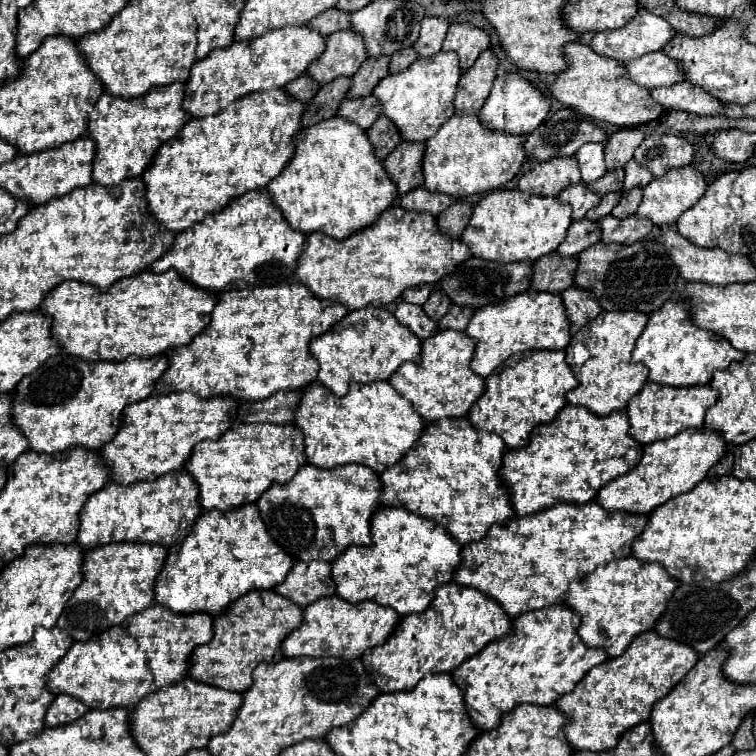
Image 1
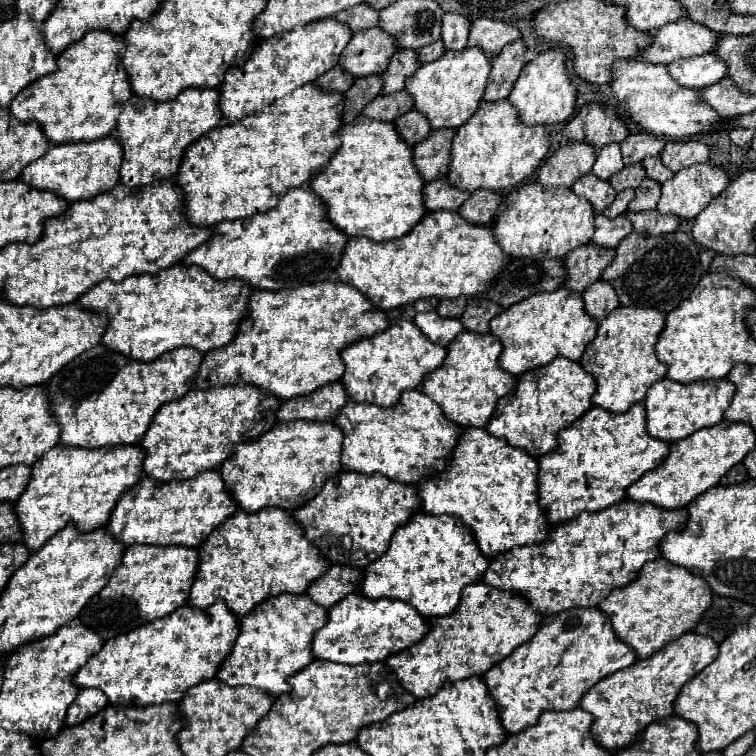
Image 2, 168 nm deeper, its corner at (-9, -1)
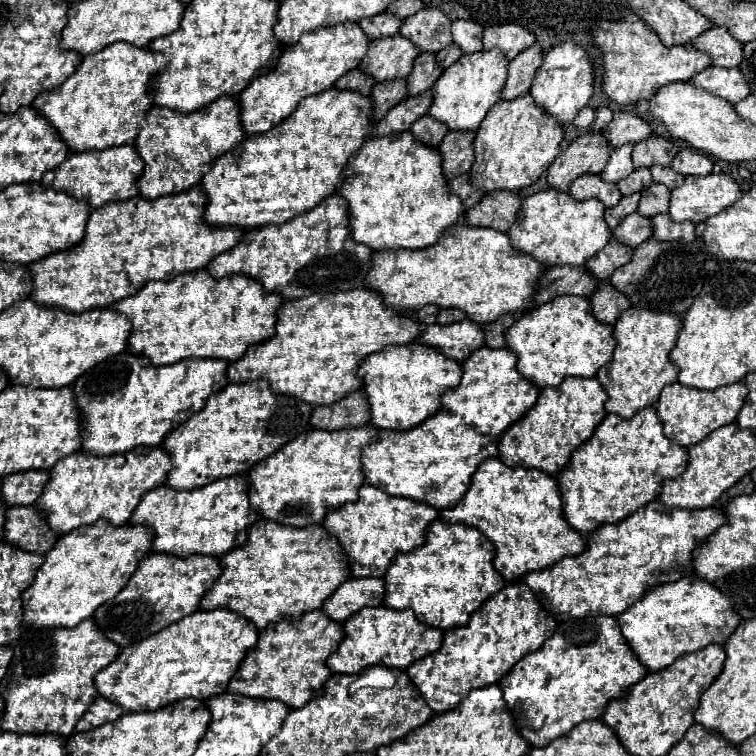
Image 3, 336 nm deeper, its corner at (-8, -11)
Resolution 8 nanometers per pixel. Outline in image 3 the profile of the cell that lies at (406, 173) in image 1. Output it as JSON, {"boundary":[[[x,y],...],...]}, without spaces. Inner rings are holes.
{"boundary":[[[451,130],[445,136],[443,144],[439,146],[439,152],[443,156],[443,170],[445,170],[447,180],[453,180],[453,178],[469,172],[469,168],[475,160],[473,140],[475,140],[475,132]]]}

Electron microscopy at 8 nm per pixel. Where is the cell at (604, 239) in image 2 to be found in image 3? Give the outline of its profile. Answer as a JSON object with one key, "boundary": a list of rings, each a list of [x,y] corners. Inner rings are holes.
{"boundary":[[[637,212],[629,214],[615,230],[613,230],[613,238],[621,240],[623,244],[635,248],[641,242],[649,240],[653,234],[653,226],[651,226],[651,218],[645,218]]]}

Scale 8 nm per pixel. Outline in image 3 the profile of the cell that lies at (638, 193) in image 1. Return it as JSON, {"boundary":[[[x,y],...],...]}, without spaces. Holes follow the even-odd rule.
{"boundary":[[[653,182],[649,188],[645,188],[641,192],[641,200],[639,200],[639,208],[637,212],[641,216],[655,216],[655,214],[661,214],[661,212],[667,212],[669,210],[669,200],[671,200],[671,190],[663,184],[657,184]]]}

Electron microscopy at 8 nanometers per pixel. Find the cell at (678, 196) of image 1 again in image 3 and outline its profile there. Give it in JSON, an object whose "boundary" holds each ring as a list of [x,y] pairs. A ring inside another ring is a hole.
{"boundary":[[[729,174],[689,176],[671,192],[669,214],[675,222],[705,222],[739,198],[741,188]]]}

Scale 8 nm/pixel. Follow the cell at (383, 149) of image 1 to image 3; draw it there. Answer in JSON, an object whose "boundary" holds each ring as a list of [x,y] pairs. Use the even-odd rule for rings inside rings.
{"boundary":[[[423,116],[423,118],[419,118],[419,120],[411,126],[411,132],[413,132],[413,136],[415,136],[417,140],[421,140],[423,144],[429,144],[429,146],[437,148],[437,146],[443,142],[443,138],[445,138],[445,134],[449,132],[449,128],[447,128],[447,124],[435,120],[433,116]]]}

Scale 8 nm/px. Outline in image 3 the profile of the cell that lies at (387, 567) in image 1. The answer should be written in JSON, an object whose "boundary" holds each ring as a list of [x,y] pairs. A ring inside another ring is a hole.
{"boundary":[[[435,520],[427,532],[427,544],[411,550],[407,554],[399,554],[395,564],[389,568],[389,572],[385,576],[385,590],[387,590],[385,606],[395,608],[395,610],[411,608],[415,612],[417,620],[421,620],[433,628],[449,630],[449,628],[463,626],[465,622],[469,622],[471,614],[477,608],[481,608],[481,602],[485,602],[489,596],[495,596],[497,592],[501,592],[501,588],[505,588],[505,584],[507,584],[503,580],[503,576],[495,570],[493,558],[495,558],[493,542],[487,536],[483,536],[477,528],[473,530],[471,526],[465,526],[465,524],[449,524],[443,520]]]}

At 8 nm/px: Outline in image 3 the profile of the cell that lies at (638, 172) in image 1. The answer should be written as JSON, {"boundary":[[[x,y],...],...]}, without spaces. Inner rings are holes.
{"boundary":[[[653,166],[651,174],[653,174],[655,182],[661,182],[661,184],[665,184],[671,190],[677,188],[685,180],[685,176],[677,174],[677,172],[673,172],[673,168],[665,168],[665,166]]]}

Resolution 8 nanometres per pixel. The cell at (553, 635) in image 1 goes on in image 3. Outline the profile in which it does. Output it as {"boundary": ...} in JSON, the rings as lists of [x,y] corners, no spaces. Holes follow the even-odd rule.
{"boundary":[[[593,616],[593,618],[577,618],[577,620],[563,620],[555,632],[553,638],[549,638],[541,650],[527,654],[523,660],[519,660],[509,674],[503,676],[499,682],[503,690],[503,698],[509,706],[509,710],[515,716],[517,726],[521,728],[521,734],[525,740],[529,740],[531,746],[543,748],[555,738],[567,736],[573,726],[601,718],[607,704],[615,698],[625,698],[629,694],[629,688],[643,680],[647,676],[647,668],[637,660],[637,656],[631,652],[625,636],[621,634],[621,628],[617,624],[617,618],[613,616]]]}

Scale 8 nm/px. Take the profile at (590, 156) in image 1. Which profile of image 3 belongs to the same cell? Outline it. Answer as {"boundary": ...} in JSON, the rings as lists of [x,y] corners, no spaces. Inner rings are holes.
{"boundary":[[[625,144],[625,146],[619,146],[619,148],[611,150],[611,158],[601,172],[601,178],[605,182],[615,184],[615,182],[627,178],[635,170],[633,162],[631,162],[631,150],[633,150],[633,144]]]}

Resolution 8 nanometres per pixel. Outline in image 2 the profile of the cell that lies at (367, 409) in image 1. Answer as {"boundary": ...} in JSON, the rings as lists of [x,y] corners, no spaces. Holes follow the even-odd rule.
{"boundary":[[[404,390],[398,404],[390,408],[348,400],[334,416],[332,424],[336,424],[344,434],[340,462],[346,470],[360,474],[378,472],[404,484],[416,484],[436,470],[444,470],[444,464],[448,462],[462,430],[458,424],[450,422],[442,414],[442,408],[438,408],[438,404],[420,390]]]}

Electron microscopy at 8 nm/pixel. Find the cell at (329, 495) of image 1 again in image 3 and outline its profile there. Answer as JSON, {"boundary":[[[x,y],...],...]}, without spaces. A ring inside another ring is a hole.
{"boundary":[[[371,484],[359,488],[357,502],[349,502],[343,508],[331,510],[335,512],[327,514],[323,526],[327,532],[339,538],[339,544],[349,556],[351,574],[355,578],[361,576],[383,578],[399,552],[409,552],[425,544],[429,524],[433,524],[433,520],[439,518],[439,512],[435,508],[429,508],[427,504],[411,498],[389,496],[381,488],[375,488]]]}

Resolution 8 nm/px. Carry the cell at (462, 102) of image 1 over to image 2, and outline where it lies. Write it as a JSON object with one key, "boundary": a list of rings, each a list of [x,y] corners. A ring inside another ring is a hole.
{"boundary":[[[516,40],[502,48],[502,52],[492,60],[492,70],[490,78],[484,90],[482,100],[484,102],[494,102],[494,100],[504,100],[508,98],[522,66],[524,66],[524,42]]]}

